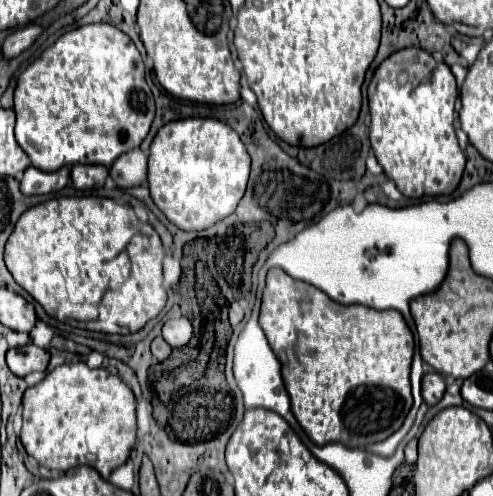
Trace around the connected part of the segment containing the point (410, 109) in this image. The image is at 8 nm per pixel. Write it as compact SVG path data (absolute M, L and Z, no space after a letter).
M406 47L396 51L388 59L384 59L368 85L368 105L370 105L370 143L378 163L382 165L388 179L396 183L396 187L412 199L420 197L436 197L452 193L462 177L466 157L458 145L454 135L454 103L456 103L458 87L450 67L444 61L434 59L420 47Z

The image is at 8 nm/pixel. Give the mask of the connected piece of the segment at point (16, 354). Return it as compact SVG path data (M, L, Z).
M30 347L34 351L28 349L8 349L6 353L6 363L10 367L10 371L18 377L24 377L32 371L44 371L48 361L50 361L50 353L46 349L38 349L38 347Z

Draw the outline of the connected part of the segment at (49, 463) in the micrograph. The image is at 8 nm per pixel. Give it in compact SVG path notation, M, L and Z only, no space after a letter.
M84 361L64 363L50 371L38 385L28 387L22 397L22 431L20 441L28 455L32 455L40 465L56 471L68 471L76 465L94 467L104 479L110 471L124 465L136 439L136 407L132 391L120 381L120 377L110 375L104 367L90 369Z

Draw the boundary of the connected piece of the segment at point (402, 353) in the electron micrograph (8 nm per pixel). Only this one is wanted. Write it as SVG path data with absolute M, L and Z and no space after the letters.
M270 269L266 275L266 287L262 293L262 305L260 305L260 327L274 351L274 355L278 357L280 365L282 365L282 379L286 383L286 391L290 395L290 405L292 405L292 413L296 417L296 421L300 423L300 427L306 431L306 435L316 443L316 445L326 445L326 443L342 443L346 447L356 447L356 449L364 449L370 443L378 443L386 437L390 437L394 431L398 431L398 427L404 423L404 417L408 415L410 407L412 407L412 393L410 393L410 363L412 363L412 355L414 355L414 337L404 321L404 317L394 311L376 311L364 305L338 305L336 301L332 301L326 293L322 293L320 289L316 289L314 285L302 283L292 279L288 273L284 273L282 269Z

